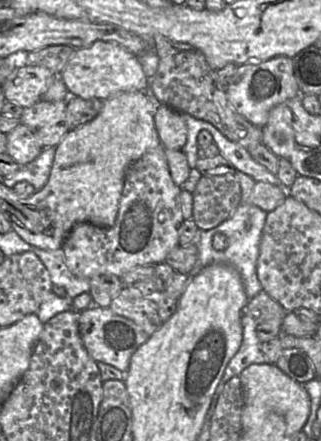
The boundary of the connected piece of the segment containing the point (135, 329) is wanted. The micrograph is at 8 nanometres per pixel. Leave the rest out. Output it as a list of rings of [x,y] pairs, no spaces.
[[[96,305],[79,312],[78,326],[80,337],[91,358],[96,362],[112,365],[123,372],[128,371],[134,352],[150,337],[132,320],[113,313],[109,307]]]

